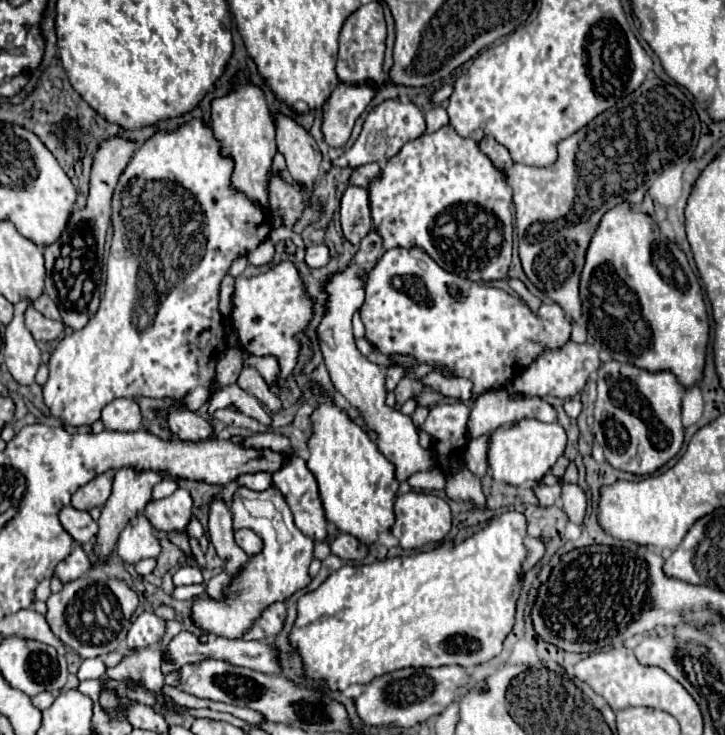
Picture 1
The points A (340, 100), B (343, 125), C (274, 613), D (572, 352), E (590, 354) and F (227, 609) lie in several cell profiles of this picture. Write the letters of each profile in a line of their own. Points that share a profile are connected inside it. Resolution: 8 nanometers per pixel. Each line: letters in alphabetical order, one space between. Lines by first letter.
A B
C
D E
F

